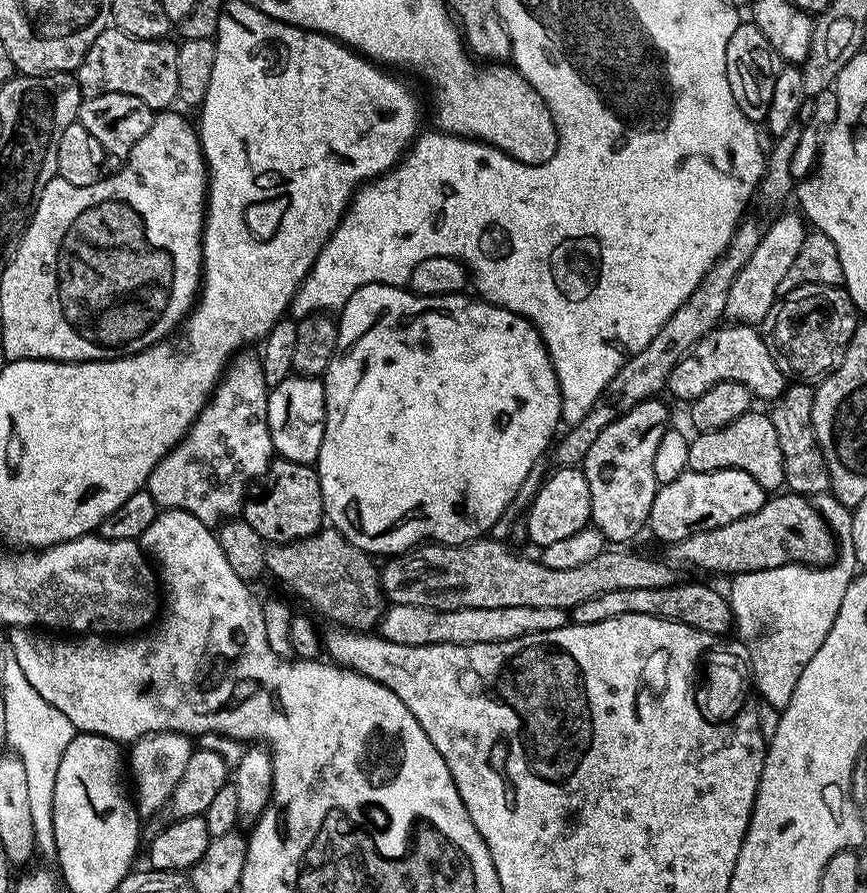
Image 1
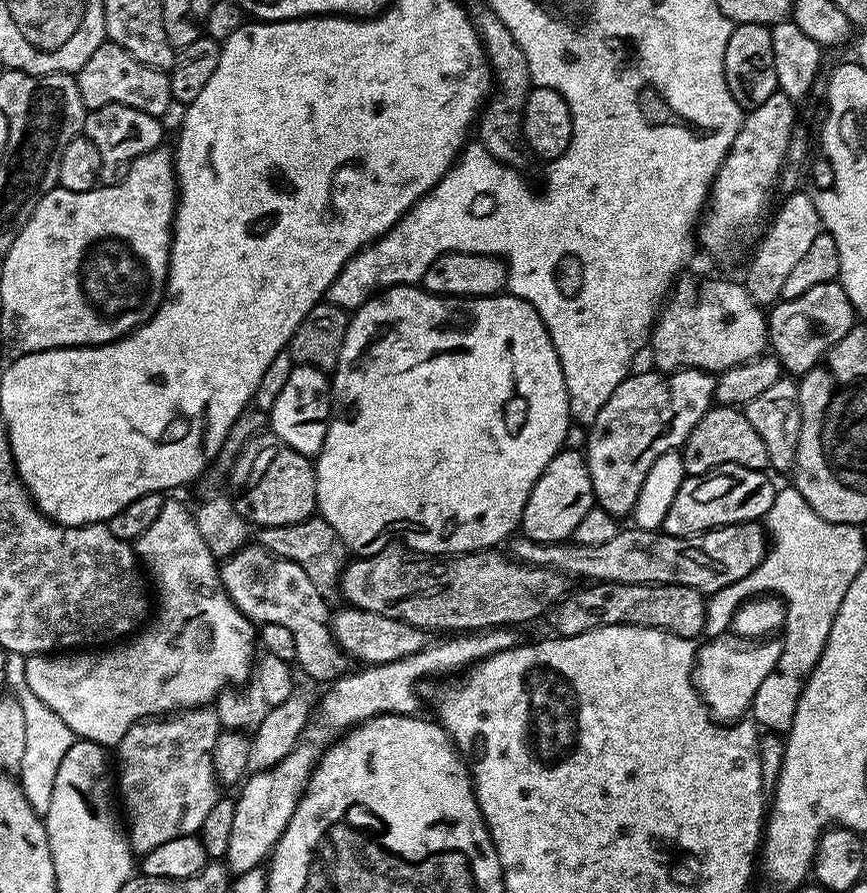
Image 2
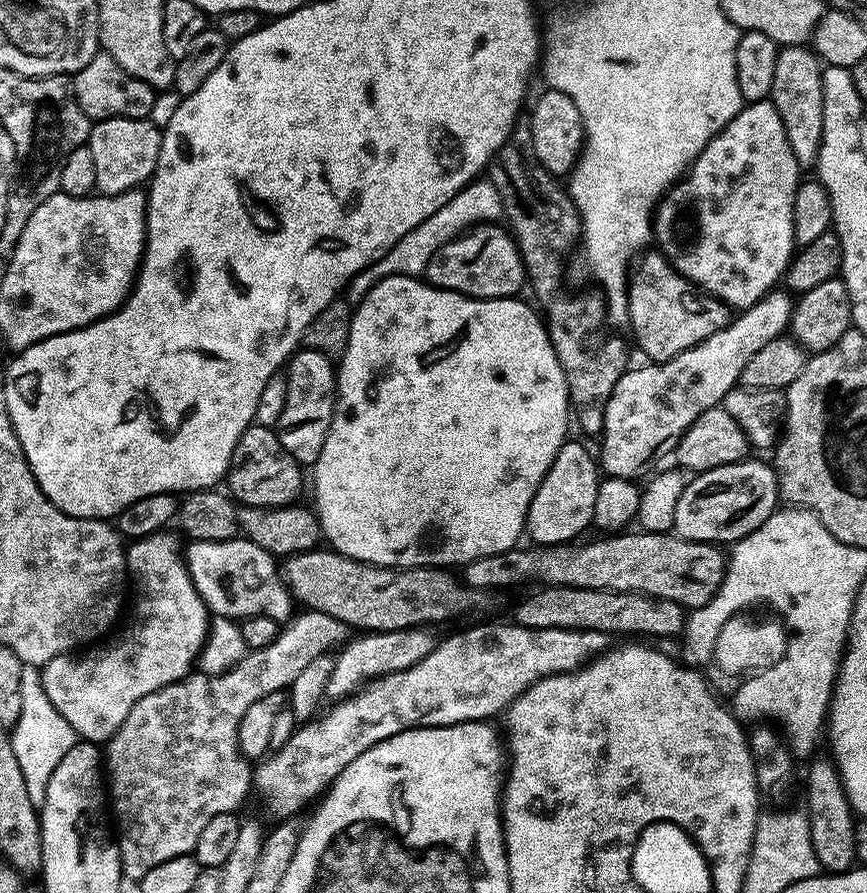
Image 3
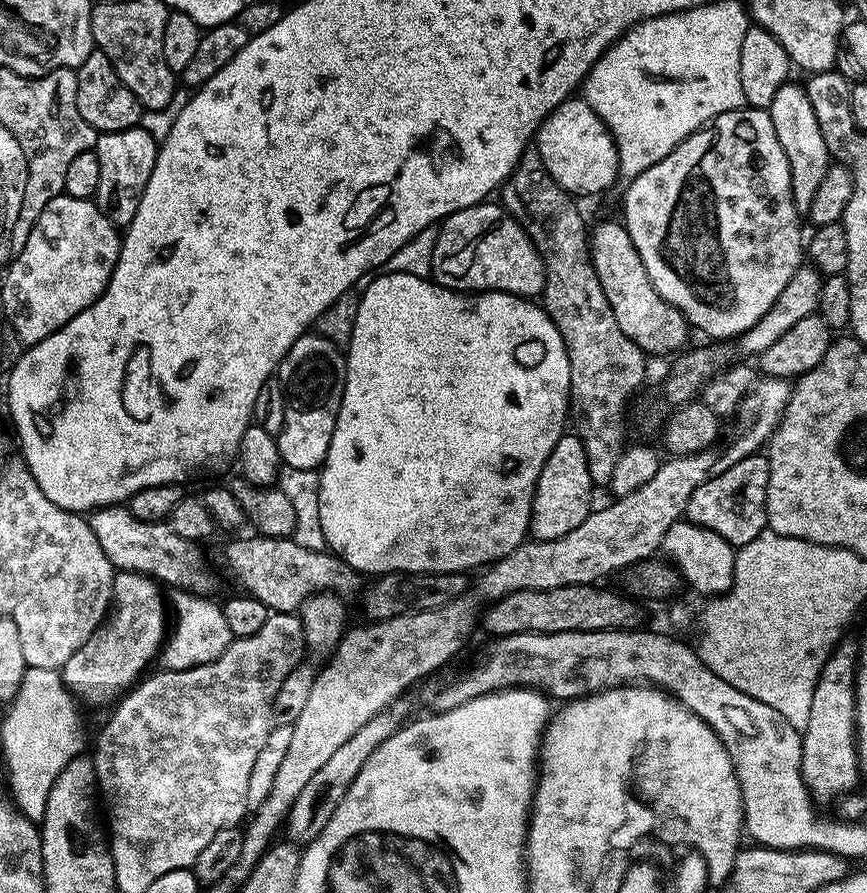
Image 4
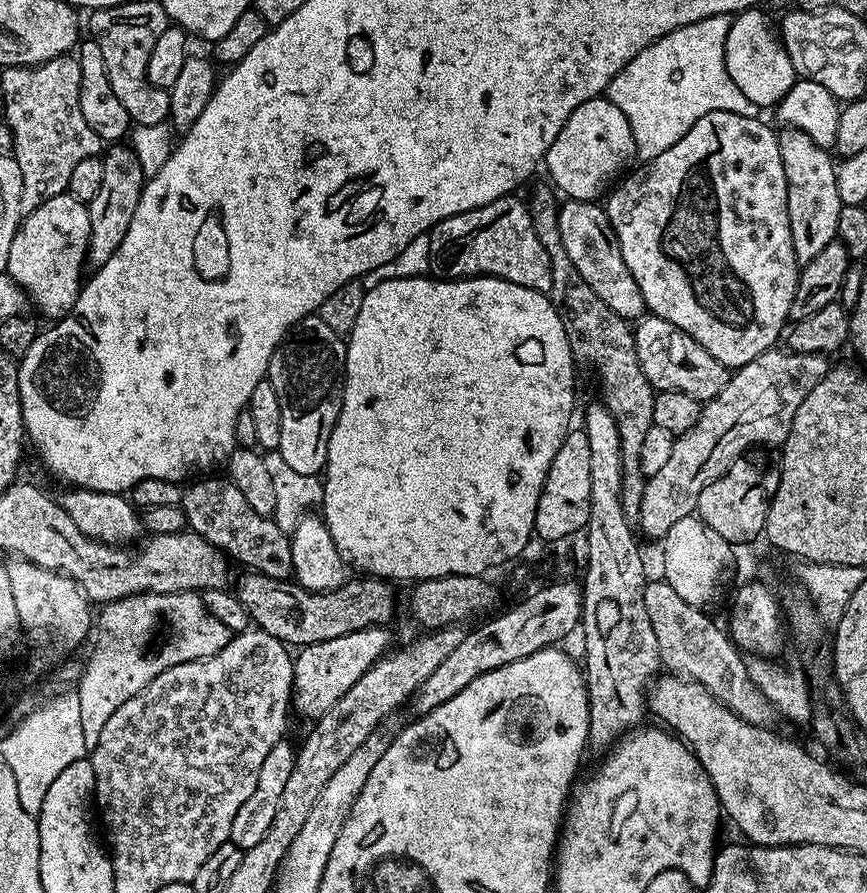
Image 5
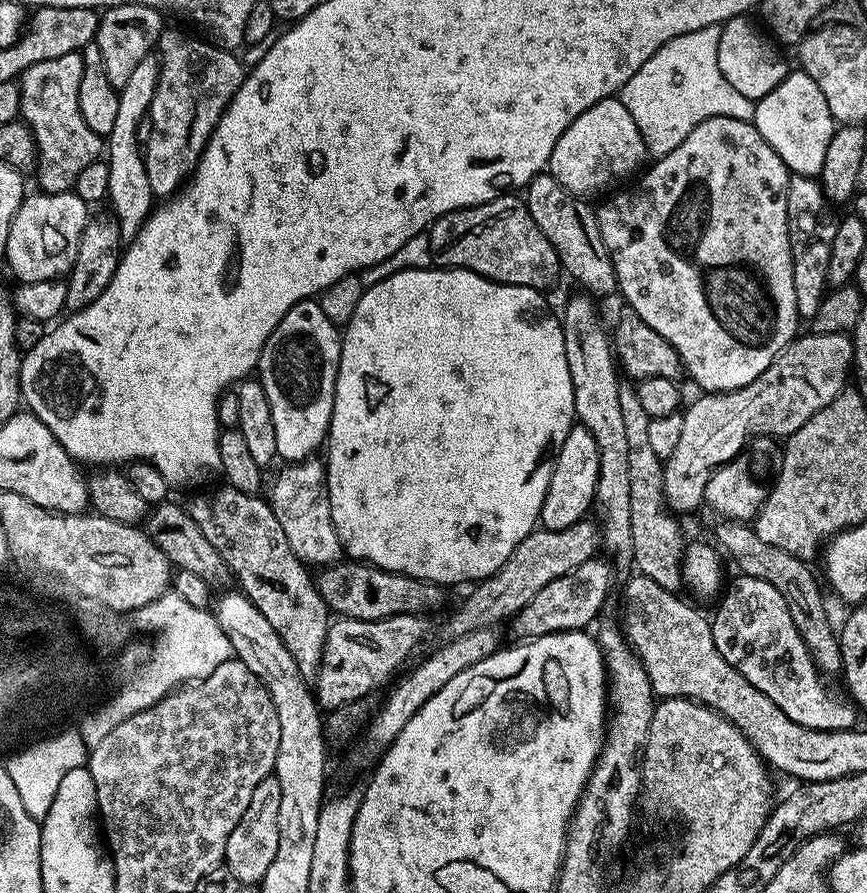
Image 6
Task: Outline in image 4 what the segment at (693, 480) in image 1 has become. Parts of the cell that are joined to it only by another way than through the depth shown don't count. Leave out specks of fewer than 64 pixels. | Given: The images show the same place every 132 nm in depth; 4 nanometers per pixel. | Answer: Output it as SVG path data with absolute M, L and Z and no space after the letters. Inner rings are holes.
M767 455L747 456L742 462L730 466L730 470L718 474L718 478L710 478L710 482L702 482L702 486L698 486L694 494L690 494L687 519L721 535L730 545L748 544L765 531L768 523L766 518L767 485Z

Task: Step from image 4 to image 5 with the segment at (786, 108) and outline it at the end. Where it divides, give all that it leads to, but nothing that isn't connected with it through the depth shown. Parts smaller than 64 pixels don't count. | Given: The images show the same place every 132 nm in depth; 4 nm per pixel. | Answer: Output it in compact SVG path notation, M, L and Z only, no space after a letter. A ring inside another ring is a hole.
M784 126L781 129L778 135L788 187L790 242L794 242L797 265L803 266L814 262L814 258L818 258L818 254L822 254L822 250L826 250L826 246L830 246L830 242L836 239L841 205L836 164L833 153L825 145L814 142L810 134L795 127Z

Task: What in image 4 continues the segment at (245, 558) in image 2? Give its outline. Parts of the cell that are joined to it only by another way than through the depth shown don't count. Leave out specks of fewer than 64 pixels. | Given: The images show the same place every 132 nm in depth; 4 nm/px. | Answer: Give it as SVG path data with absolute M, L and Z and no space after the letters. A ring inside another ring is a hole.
M126 506L97 508L87 517L87 521L113 568L122 572L141 572L161 585L173 584L173 589L195 592L197 596L208 596L215 590L216 576L208 569L200 553L201 545L186 538L178 538L178 534L174 534L166 522L142 522L134 518Z

